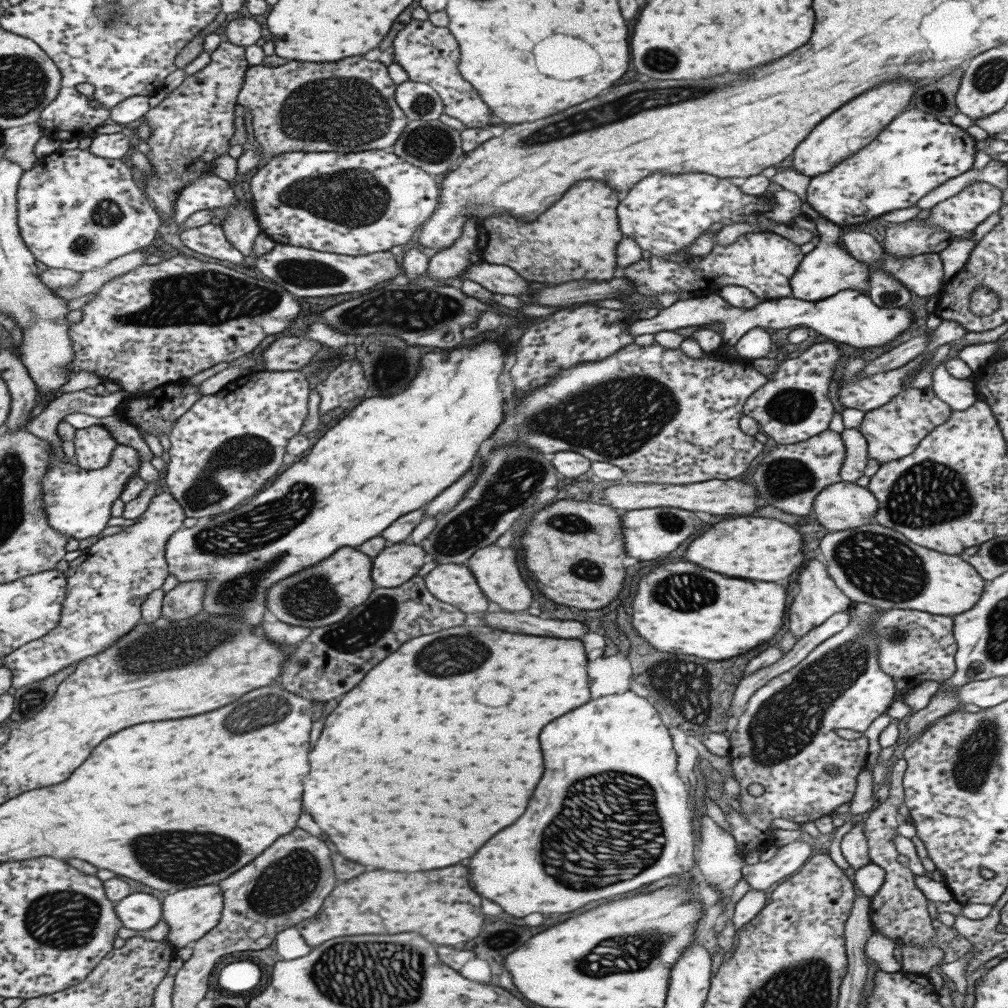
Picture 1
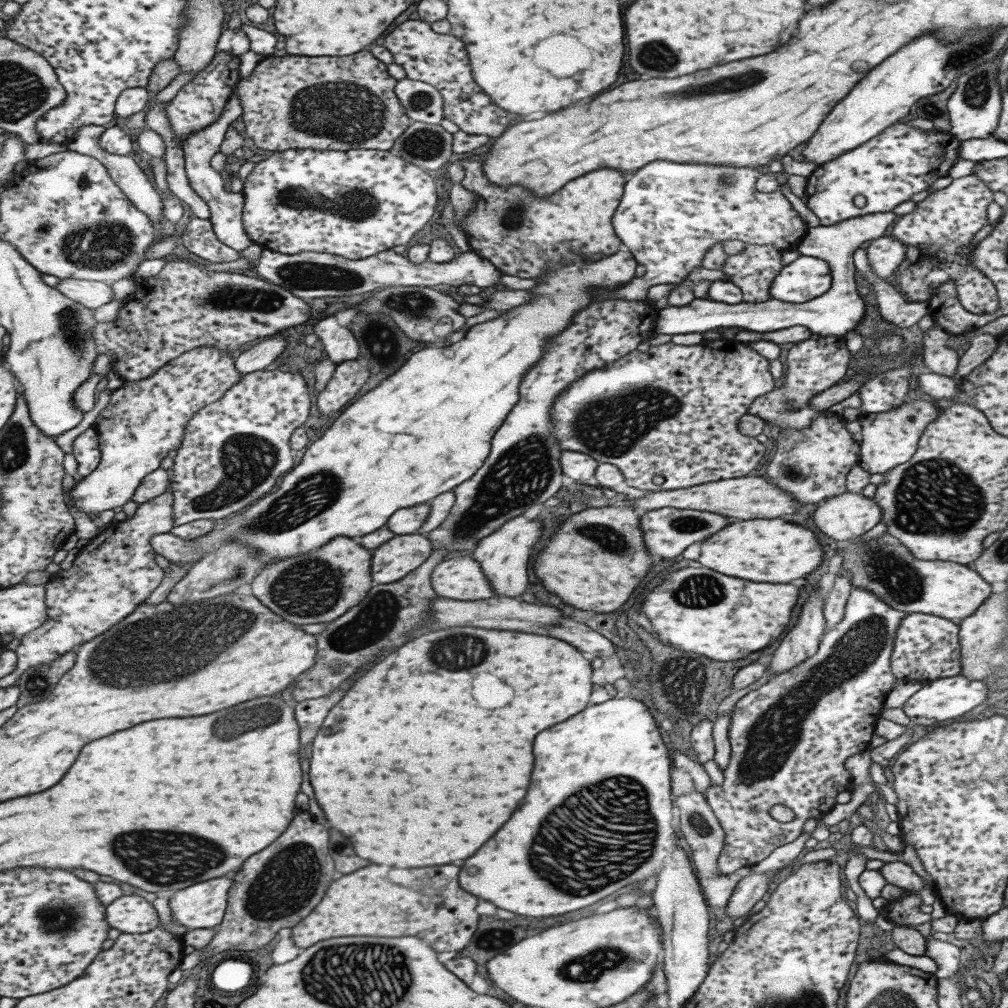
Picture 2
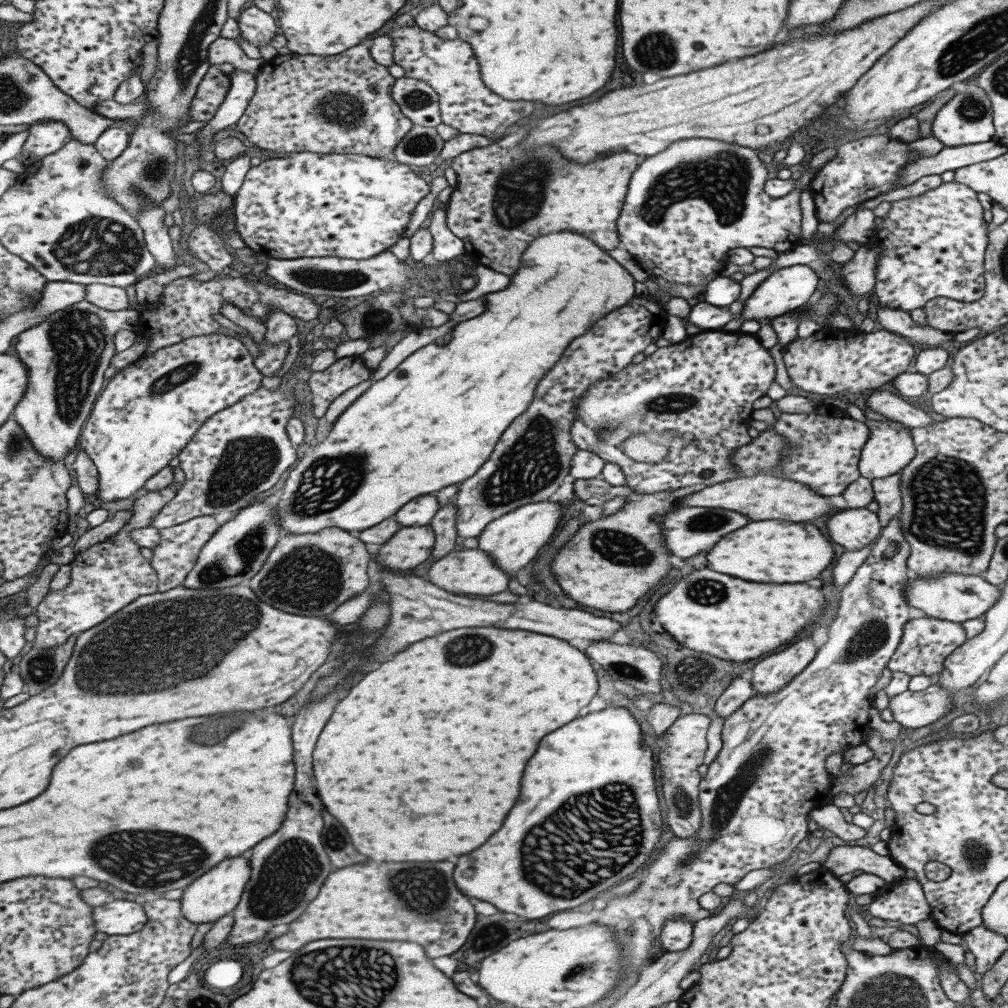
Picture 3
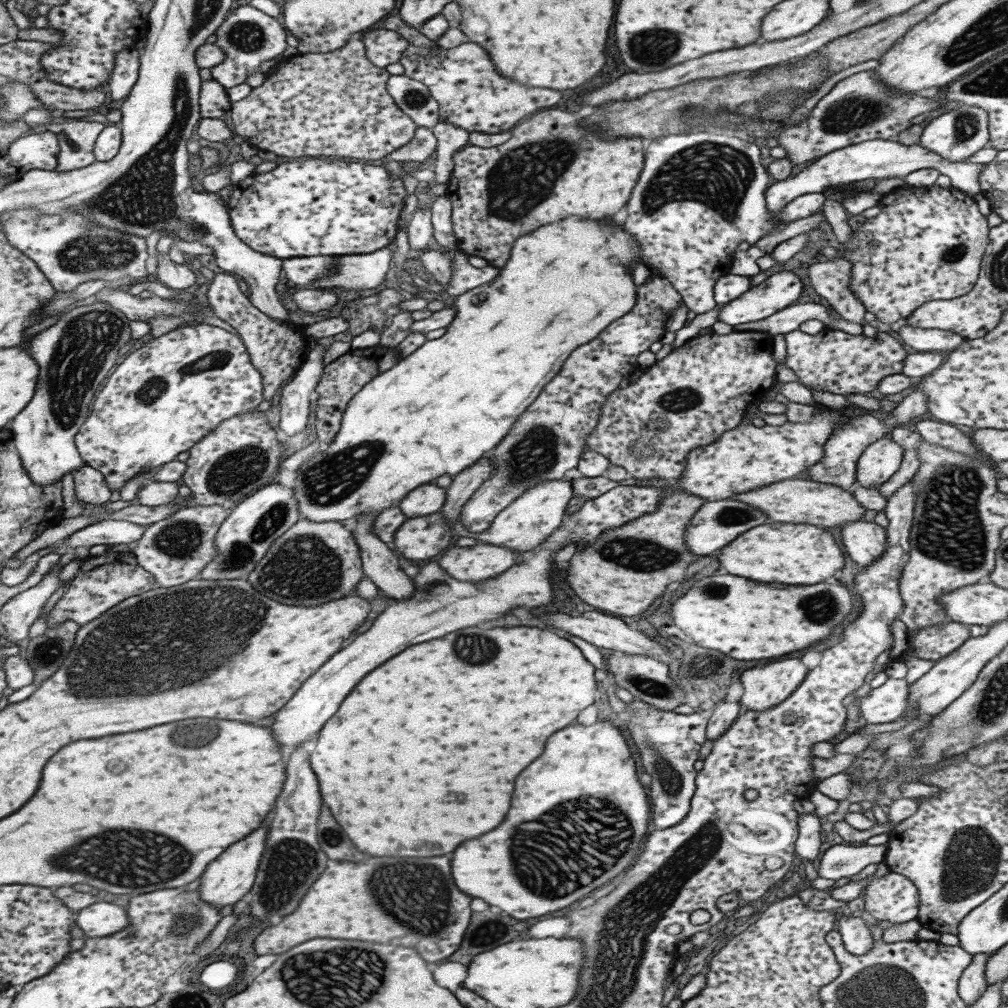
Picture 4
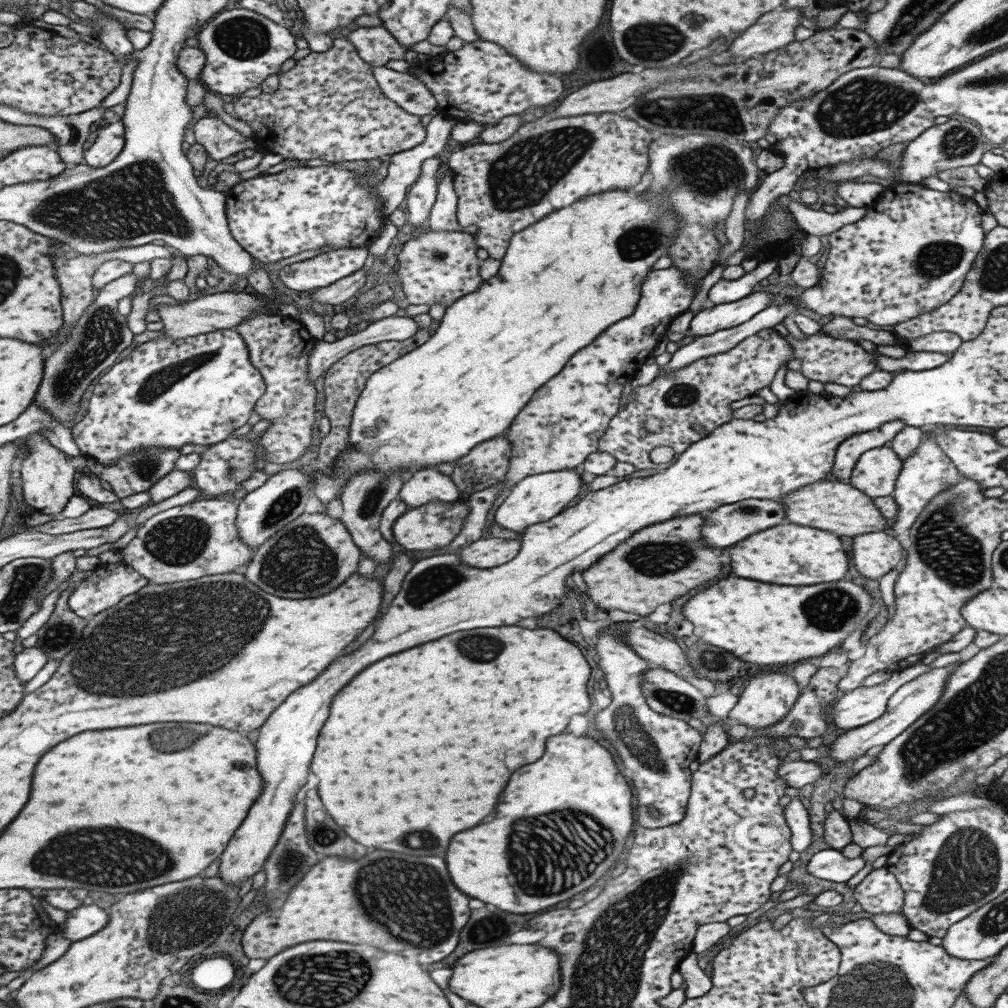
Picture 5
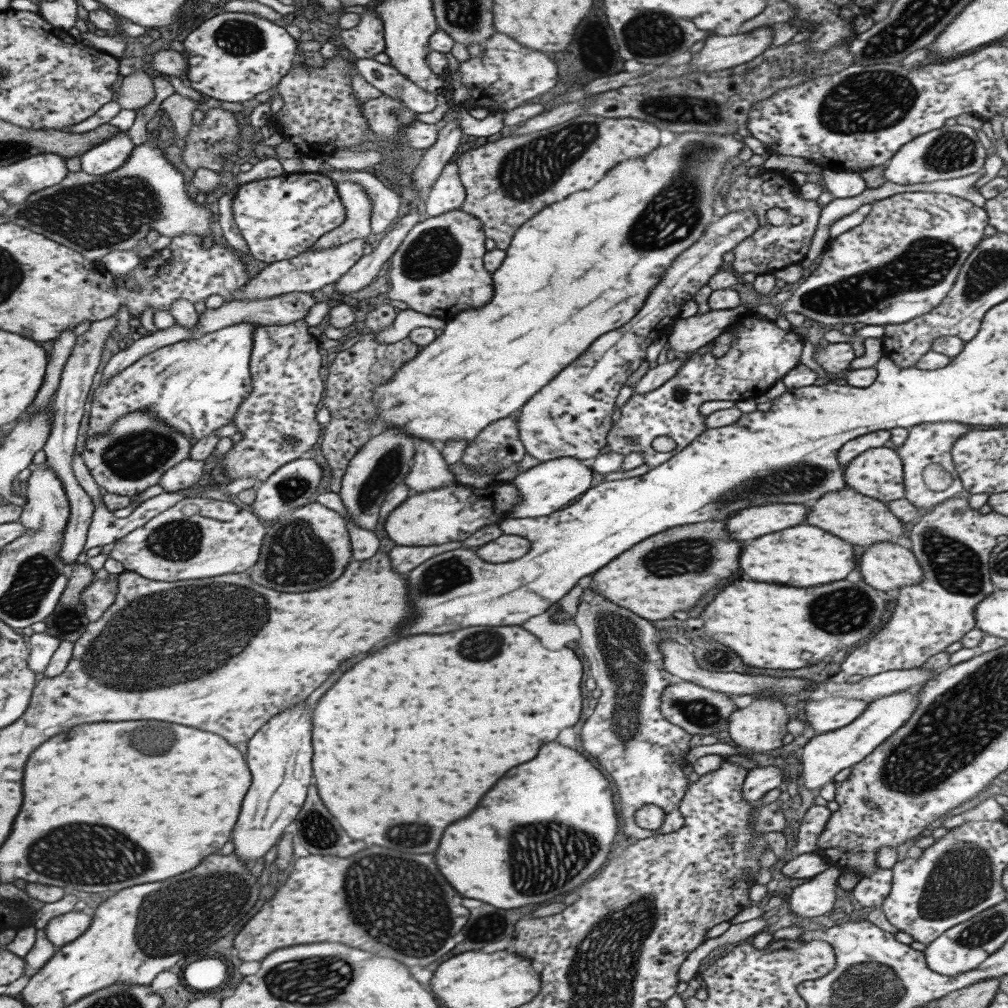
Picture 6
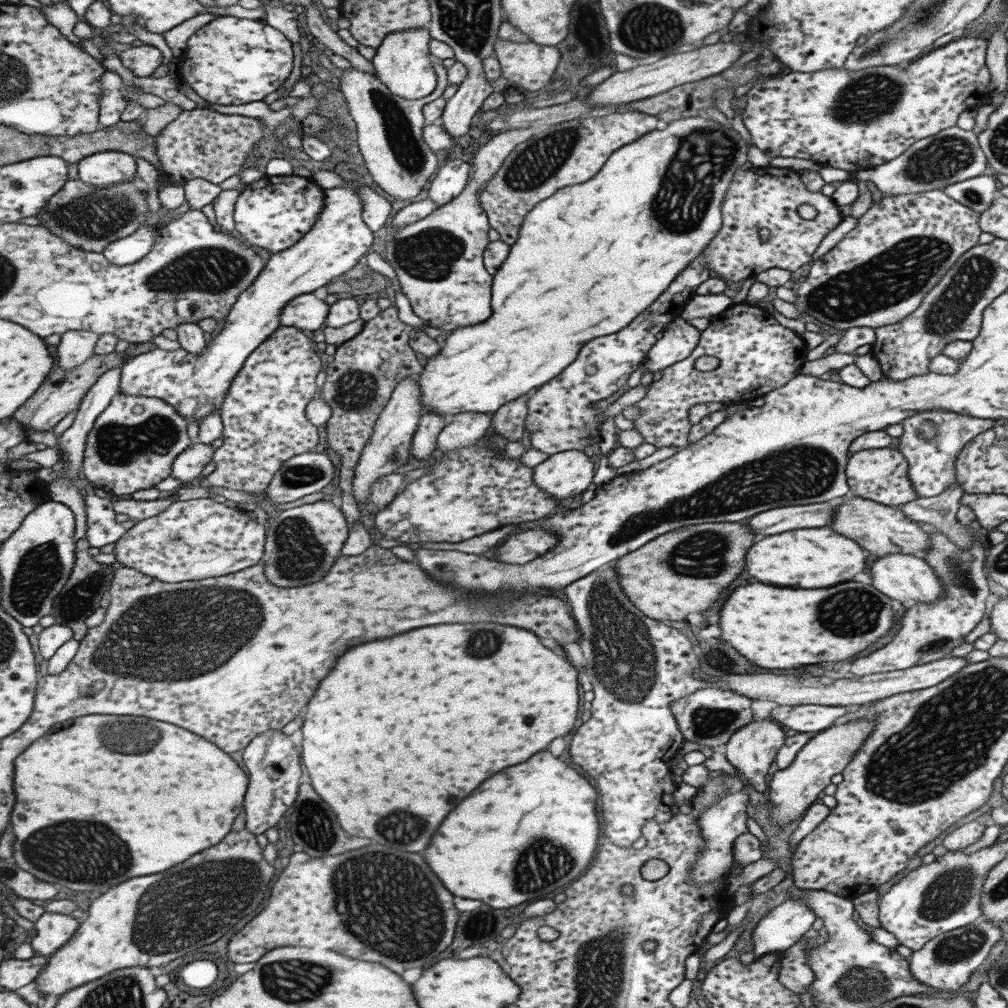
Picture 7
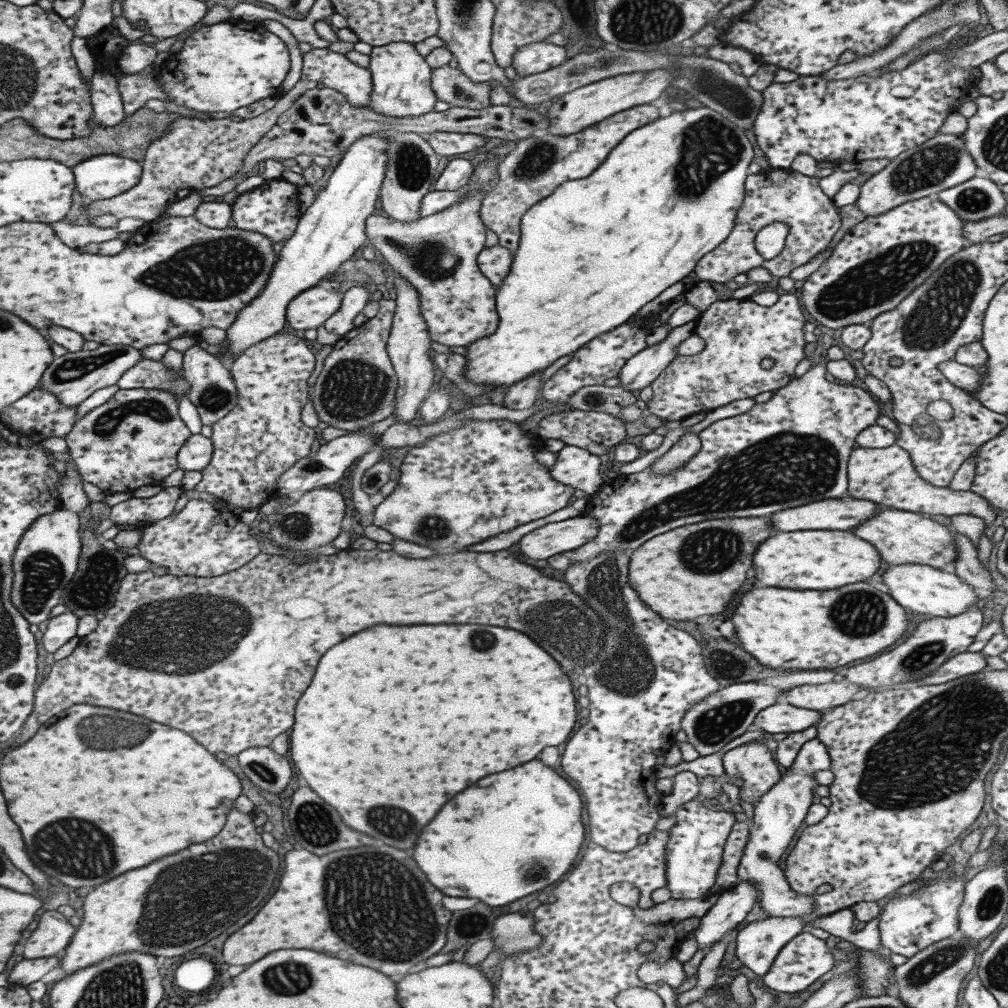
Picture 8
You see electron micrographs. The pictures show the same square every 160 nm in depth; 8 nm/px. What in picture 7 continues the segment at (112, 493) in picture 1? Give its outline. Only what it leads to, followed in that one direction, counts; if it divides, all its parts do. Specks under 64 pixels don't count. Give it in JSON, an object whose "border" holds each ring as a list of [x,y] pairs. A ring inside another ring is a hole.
{"border":[[[353,180],[343,186],[323,189],[322,209],[309,230],[295,244],[289,245],[289,248],[271,254],[257,278],[237,296],[236,301],[231,305],[219,334],[207,342],[200,354],[189,354],[182,348],[161,350],[151,346],[146,349],[135,349],[130,359],[120,368],[119,393],[160,398],[173,407],[187,424],[193,420],[199,422],[202,416],[219,409],[231,379],[237,374],[245,358],[280,326],[281,309],[293,297],[312,293],[319,286],[327,285],[330,278],[341,278],[342,274],[353,268],[373,244],[372,232],[361,218],[361,199],[351,183]]]}

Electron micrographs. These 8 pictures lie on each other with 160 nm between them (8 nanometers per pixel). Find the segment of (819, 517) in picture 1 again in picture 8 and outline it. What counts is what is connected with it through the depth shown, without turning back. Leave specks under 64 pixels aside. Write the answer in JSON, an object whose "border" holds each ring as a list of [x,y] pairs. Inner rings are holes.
{"border":[[[923,564],[894,565],[883,573],[882,580],[888,588],[888,596],[895,603],[911,612],[925,614],[927,617],[957,616],[969,611],[981,596],[981,593],[971,590],[970,586],[963,583],[957,575]]]}

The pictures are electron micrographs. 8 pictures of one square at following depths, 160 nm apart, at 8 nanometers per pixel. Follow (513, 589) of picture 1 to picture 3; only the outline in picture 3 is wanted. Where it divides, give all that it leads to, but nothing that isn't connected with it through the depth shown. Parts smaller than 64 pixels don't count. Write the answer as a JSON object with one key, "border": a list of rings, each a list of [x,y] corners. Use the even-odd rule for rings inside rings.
{"border":[[[553,499],[523,504],[517,510],[505,513],[486,524],[483,532],[477,537],[477,548],[489,554],[493,564],[507,576],[516,575],[518,570],[523,569],[535,557],[543,544],[552,540],[557,522],[561,519],[562,509],[565,509],[563,503]]]}

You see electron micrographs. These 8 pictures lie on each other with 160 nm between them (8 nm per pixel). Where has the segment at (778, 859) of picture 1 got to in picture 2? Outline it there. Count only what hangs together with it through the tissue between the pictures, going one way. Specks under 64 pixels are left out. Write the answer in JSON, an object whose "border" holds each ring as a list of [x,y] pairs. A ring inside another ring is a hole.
{"border":[[[750,872],[747,876],[739,879],[735,888],[733,888],[729,900],[726,902],[724,912],[731,918],[737,918],[746,914],[753,904],[763,896],[767,890],[769,879],[774,874],[759,875],[759,873]]]}

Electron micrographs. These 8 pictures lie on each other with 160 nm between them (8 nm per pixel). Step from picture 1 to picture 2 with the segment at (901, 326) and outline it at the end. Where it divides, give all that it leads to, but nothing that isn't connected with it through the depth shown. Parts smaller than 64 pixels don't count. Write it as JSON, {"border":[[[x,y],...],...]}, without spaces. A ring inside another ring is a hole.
{"border":[[[876,212],[873,214],[866,214],[856,216],[831,226],[816,226],[806,227],[805,234],[800,238],[798,244],[795,246],[800,256],[812,256],[819,260],[824,260],[829,267],[829,276],[831,277],[830,287],[821,293],[821,296],[816,296],[811,300],[800,302],[799,304],[791,304],[790,302],[781,302],[780,300],[767,299],[763,302],[743,302],[740,303],[725,303],[715,302],[709,298],[698,298],[697,296],[687,304],[687,306],[666,306],[664,309],[658,309],[656,313],[656,319],[651,325],[653,335],[655,334],[687,334],[687,332],[699,332],[704,333],[707,331],[727,330],[727,329],[741,329],[741,334],[745,331],[753,332],[773,332],[777,330],[784,330],[791,326],[805,326],[807,330],[813,335],[821,336],[834,336],[843,337],[848,331],[853,331],[862,320],[863,312],[865,310],[865,304],[861,299],[861,296],[857,294],[855,287],[855,278],[853,278],[853,272],[855,268],[852,263],[852,254],[854,250],[857,250],[863,242],[867,240],[875,240],[881,238],[887,233],[887,228],[895,222],[898,218],[897,215],[889,212]]]}

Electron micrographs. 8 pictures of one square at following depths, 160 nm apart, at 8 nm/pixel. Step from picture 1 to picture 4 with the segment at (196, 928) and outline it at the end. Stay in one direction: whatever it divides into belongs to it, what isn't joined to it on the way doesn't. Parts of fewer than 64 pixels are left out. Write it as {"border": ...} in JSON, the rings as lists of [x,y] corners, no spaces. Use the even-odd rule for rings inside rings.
{"border":[[[268,821],[263,822],[259,828],[255,828],[255,832],[249,832],[245,838],[233,842],[229,848],[225,848],[225,852],[221,852],[221,856],[217,856],[217,860],[213,860],[205,868],[205,872],[199,876],[201,883],[197,888],[201,900],[217,907],[219,910],[227,904],[233,905],[249,892],[249,889],[253,886],[257,867],[264,851],[265,839],[268,835]]]}

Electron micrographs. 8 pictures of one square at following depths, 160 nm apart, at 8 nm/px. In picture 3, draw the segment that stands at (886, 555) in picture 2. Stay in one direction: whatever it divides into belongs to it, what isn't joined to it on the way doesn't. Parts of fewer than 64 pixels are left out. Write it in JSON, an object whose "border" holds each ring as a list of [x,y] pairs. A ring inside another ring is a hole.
{"border":[[[925,574],[910,577],[903,589],[903,598],[908,606],[922,610],[927,617],[949,622],[962,623],[981,617],[999,599],[999,590],[995,585],[985,582],[979,575],[963,574]]]}

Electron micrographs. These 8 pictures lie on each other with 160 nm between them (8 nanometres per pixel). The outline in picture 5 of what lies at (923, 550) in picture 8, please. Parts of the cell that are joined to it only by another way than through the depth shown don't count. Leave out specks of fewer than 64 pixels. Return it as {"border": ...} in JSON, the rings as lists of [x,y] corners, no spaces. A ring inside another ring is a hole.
{"border":[[[826,480],[806,484],[805,488],[790,492],[787,498],[781,500],[781,504],[787,512],[787,518],[785,518],[787,522],[827,530],[837,537],[853,538],[855,534],[880,532],[885,528],[886,518],[881,516],[875,503],[860,490],[853,488],[844,481],[831,482]]]}

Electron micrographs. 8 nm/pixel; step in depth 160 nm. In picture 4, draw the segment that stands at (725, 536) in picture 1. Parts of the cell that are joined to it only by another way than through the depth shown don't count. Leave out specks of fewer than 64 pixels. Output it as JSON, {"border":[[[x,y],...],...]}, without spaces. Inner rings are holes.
{"border":[[[761,524],[737,536],[721,548],[719,564],[727,574],[739,574],[757,582],[817,584],[843,566],[843,554],[829,532],[809,524]]]}

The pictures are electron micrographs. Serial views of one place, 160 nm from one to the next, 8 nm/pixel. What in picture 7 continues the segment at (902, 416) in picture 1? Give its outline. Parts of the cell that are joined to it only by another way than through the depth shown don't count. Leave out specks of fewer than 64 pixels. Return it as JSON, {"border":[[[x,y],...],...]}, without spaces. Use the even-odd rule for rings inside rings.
{"border":[[[894,446],[854,452],[849,455],[844,472],[846,483],[849,484],[848,489],[856,497],[899,508],[906,502],[917,500],[918,497],[908,479],[907,465],[904,456]]]}

